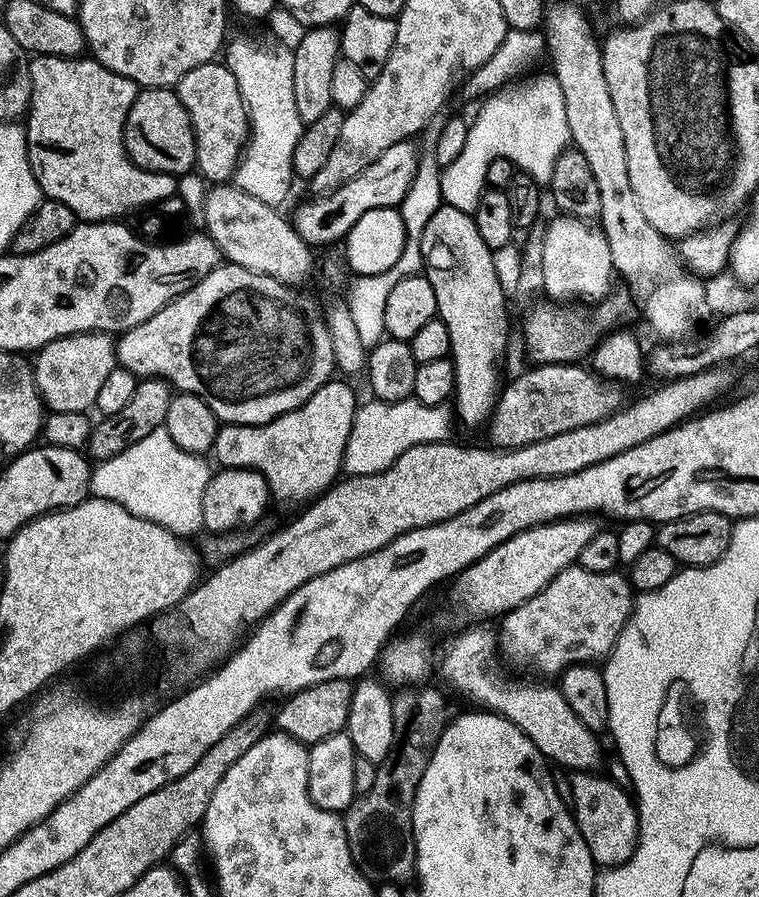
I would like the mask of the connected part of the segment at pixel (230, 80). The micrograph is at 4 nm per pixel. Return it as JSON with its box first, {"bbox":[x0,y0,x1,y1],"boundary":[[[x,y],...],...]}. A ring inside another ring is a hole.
{"bbox":[174,62,251,183],"boundary":[[[223,62],[194,66],[190,74],[186,74],[174,85],[174,91],[186,106],[195,130],[197,169],[209,183],[227,183],[235,175],[251,136],[248,109],[234,74],[230,74],[227,64]]]}

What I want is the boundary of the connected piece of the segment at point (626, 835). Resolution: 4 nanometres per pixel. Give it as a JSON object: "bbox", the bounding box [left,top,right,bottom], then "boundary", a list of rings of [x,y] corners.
{"bbox":[570,771,640,868],"boundary":[[[599,771],[572,772],[570,778],[570,807],[592,859],[604,868],[625,864],[634,854],[636,842],[640,838],[640,814],[635,799]]]}

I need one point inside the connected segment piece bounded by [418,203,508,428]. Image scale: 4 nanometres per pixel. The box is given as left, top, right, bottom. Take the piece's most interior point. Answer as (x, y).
(470, 300)

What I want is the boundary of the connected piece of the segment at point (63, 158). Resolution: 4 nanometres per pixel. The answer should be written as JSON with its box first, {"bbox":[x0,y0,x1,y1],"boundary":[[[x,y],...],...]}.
{"bbox":[26,55,178,222],"boundary":[[[37,55],[31,61],[32,102],[26,113],[28,161],[41,193],[47,199],[70,206],[76,217],[84,222],[119,221],[135,208],[151,209],[163,199],[177,195],[178,180],[169,172],[140,168],[124,149],[124,123],[138,86],[130,78],[122,78],[122,74],[114,74],[95,58],[84,59]]]}

